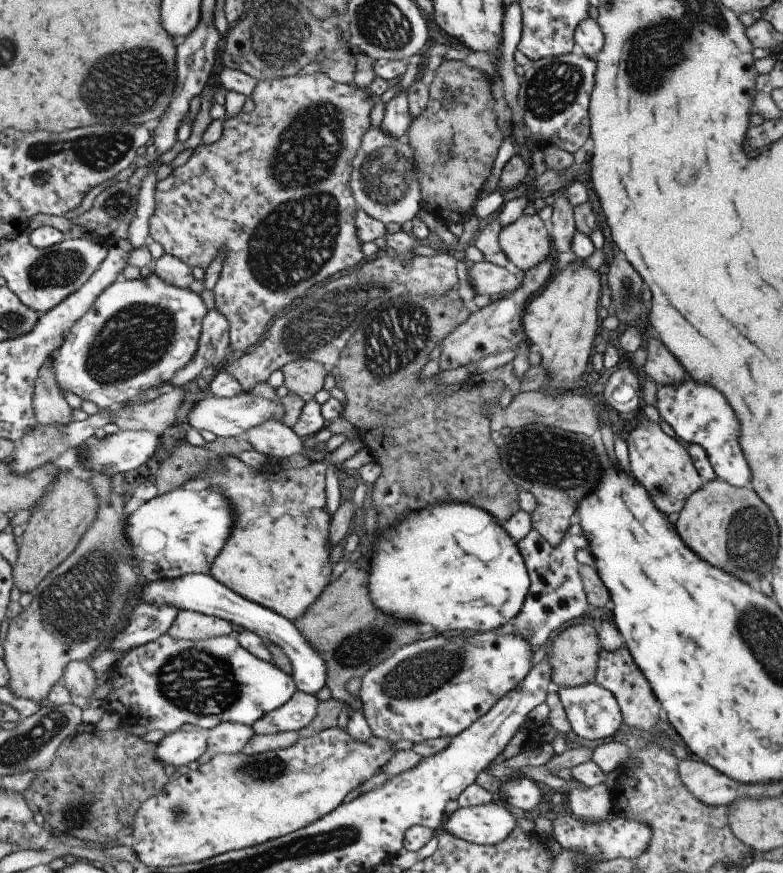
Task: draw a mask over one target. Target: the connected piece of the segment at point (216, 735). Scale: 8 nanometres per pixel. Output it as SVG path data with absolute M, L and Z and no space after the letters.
M237 722L219 723L205 731L206 752L212 757L218 754L235 754L253 736L252 728Z

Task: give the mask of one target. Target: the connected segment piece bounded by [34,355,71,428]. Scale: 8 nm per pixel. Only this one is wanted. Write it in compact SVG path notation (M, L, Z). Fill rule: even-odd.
M49 355L38 372L34 407L39 428L48 424L65 424L71 421L71 409L65 401L63 393L58 389L58 384L54 377L53 360L54 356Z

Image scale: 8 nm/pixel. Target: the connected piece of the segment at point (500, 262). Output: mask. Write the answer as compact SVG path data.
M496 214L487 222L482 222L478 232L475 234L474 241L471 242L483 255L483 261L505 268L506 271L513 271L514 264L507 260L502 253L498 243L498 234L500 231Z

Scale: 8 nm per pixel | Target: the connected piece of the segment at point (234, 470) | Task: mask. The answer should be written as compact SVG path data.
M361 439L344 441L333 454L324 456L322 462L311 462L310 466L300 469L283 469L281 472L266 470L265 465L250 467L245 465L237 455L231 453L217 454L219 464L211 466L209 461L205 464L202 473L192 476L188 485L199 489L214 489L218 491L230 505L230 510L235 514L235 524L231 528L227 542L223 544L213 562L209 565L209 574L231 589L235 594L259 606L268 608L293 621L299 618L299 614L319 596L319 592L327 586L331 564L327 558L327 535L330 515L325 507L325 467L329 463L340 466L349 456L353 456L364 444Z

